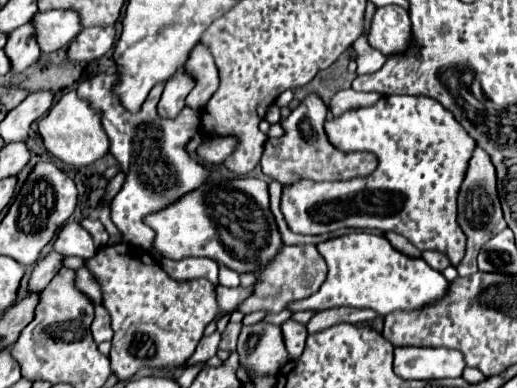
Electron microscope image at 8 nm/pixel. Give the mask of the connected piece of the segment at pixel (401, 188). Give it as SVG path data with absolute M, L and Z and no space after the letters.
M382 96L374 106L348 110L332 120L326 120L326 134L336 148L346 152L374 152L380 164L370 176L356 180L320 184L302 180L302 184L294 184L294 188L284 188L282 214L292 232L326 234L338 228L394 228L394 232L408 238L421 252L444 252L448 254L452 266L462 260L466 238L456 222L456 196L476 142L440 102L428 96Z

